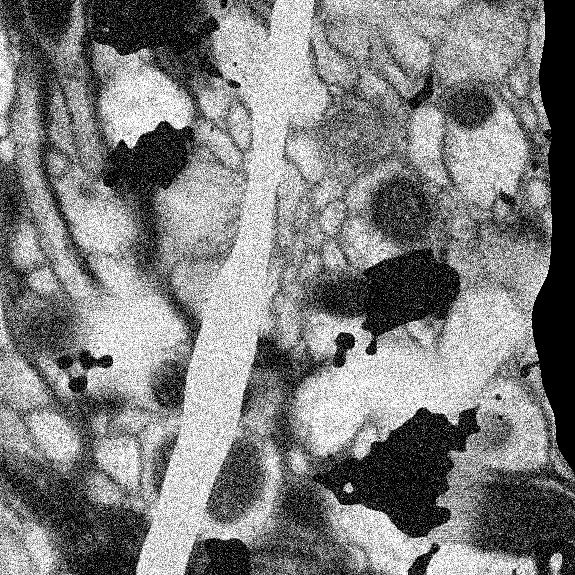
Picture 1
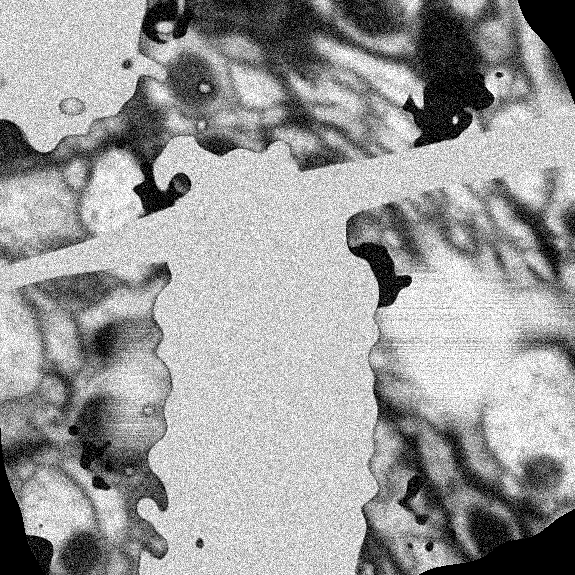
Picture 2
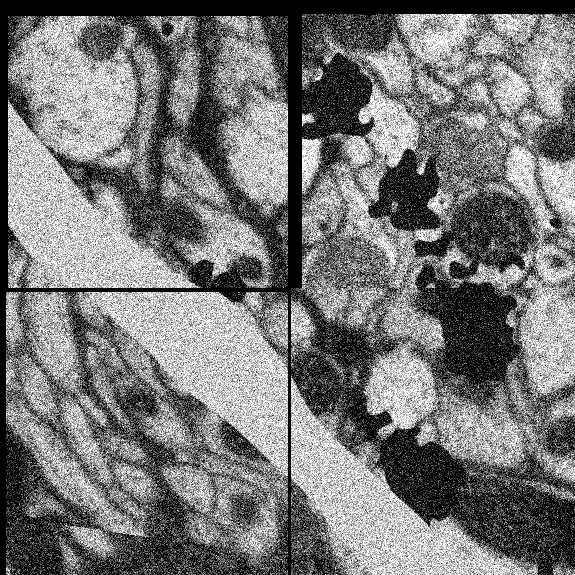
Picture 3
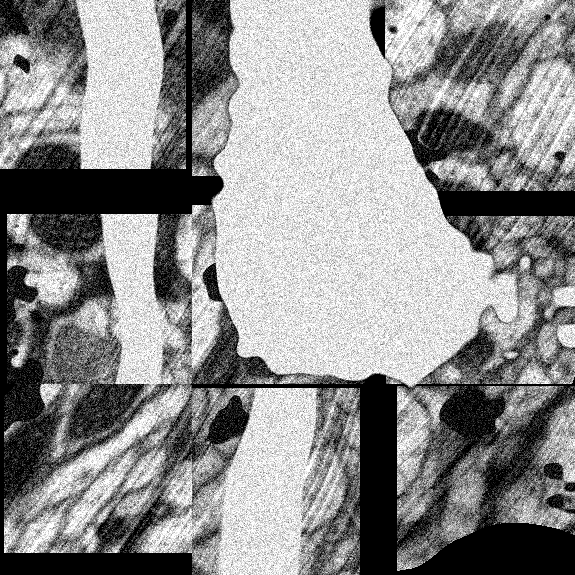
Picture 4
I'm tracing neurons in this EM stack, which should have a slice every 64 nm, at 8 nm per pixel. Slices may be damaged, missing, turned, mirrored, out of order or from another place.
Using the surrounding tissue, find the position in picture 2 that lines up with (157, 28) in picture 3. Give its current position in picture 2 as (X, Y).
(490, 511)

